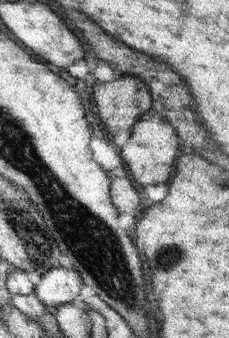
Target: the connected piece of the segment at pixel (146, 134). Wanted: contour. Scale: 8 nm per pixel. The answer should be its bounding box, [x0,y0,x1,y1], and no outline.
[119,113,180,187]

